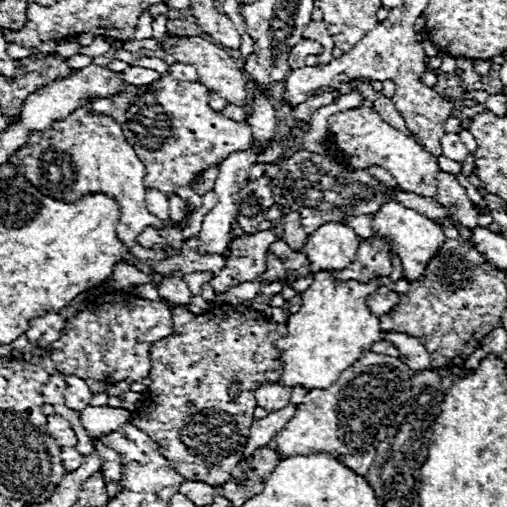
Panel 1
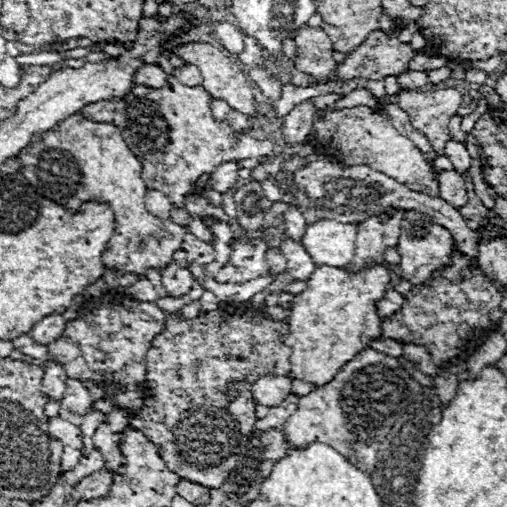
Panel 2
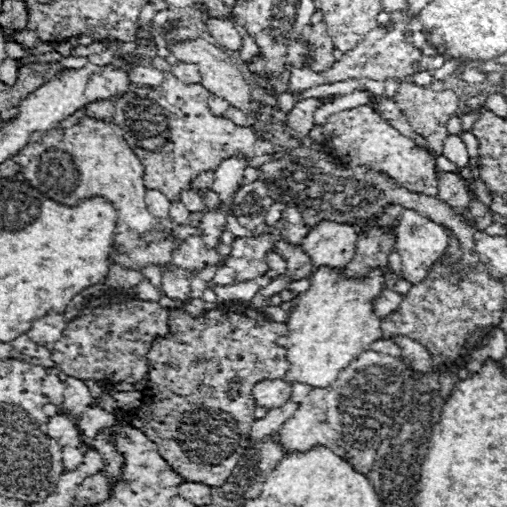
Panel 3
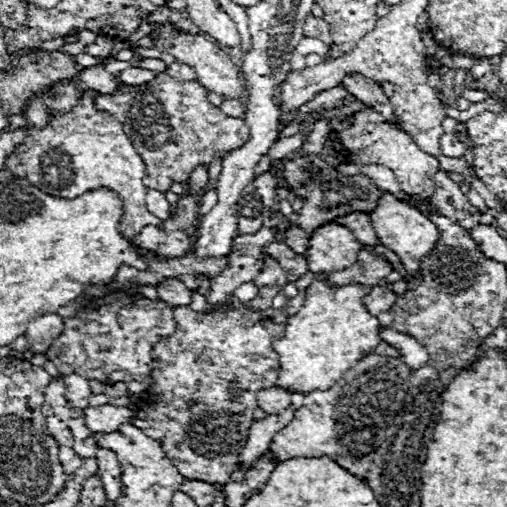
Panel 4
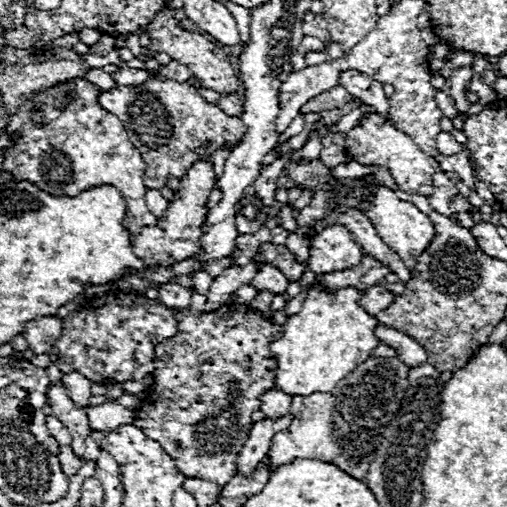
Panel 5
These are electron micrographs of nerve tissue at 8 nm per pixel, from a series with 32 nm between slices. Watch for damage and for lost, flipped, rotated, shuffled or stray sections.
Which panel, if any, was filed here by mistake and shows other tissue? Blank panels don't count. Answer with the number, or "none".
none

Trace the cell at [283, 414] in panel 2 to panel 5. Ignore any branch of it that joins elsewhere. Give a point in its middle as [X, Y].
[260, 439]

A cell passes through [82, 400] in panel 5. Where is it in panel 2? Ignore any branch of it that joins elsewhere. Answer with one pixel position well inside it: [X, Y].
[77, 400]

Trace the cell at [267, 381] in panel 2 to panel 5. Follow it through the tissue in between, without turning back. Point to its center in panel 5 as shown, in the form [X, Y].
[274, 403]

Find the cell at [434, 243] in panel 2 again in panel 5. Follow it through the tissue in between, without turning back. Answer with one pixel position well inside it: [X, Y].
[406, 230]

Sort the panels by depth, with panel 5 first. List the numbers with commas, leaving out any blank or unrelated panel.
5, 4, 1, 3, 2

